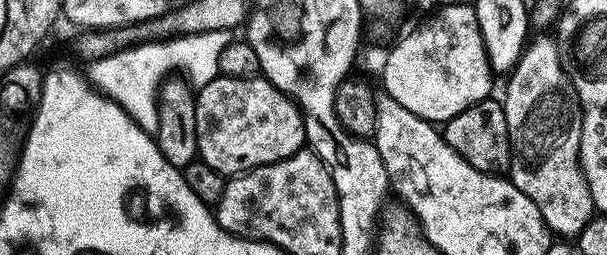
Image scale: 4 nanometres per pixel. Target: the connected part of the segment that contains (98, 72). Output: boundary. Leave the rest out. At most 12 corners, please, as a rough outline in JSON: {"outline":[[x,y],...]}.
{"outline":[[231,32],[142,43],[89,64],[93,90],[146,135],[176,67],[218,78]]}

